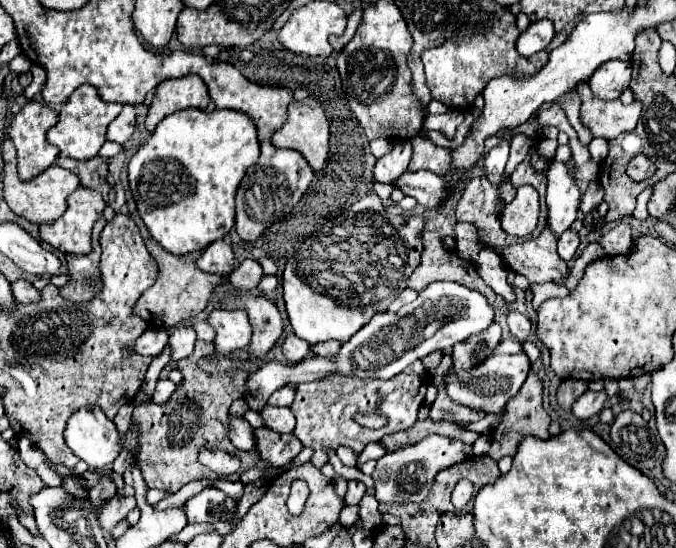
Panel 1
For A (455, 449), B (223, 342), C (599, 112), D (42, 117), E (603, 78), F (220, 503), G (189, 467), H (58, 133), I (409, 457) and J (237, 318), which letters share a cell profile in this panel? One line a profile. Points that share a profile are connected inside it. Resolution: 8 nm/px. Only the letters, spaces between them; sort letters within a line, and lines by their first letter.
A I
B J
C
D
E
F
G
H

